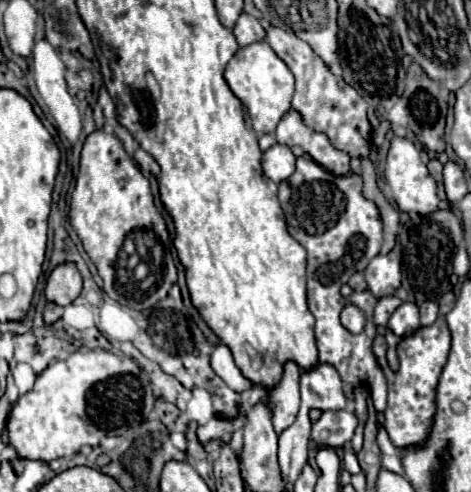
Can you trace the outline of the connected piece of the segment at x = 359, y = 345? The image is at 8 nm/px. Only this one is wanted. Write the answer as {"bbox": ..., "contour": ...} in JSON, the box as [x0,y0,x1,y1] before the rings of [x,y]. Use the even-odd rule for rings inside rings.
{"bbox":[279,157,387,411],"contour":[[[299,157],[295,173],[279,183],[279,201],[285,213],[285,223],[295,241],[299,241],[307,249],[307,303],[309,311],[315,317],[315,337],[319,349],[319,361],[331,363],[341,381],[345,395],[349,397],[355,387],[363,385],[373,391],[373,405],[377,411],[385,411],[387,407],[387,383],[377,359],[373,355],[373,339],[377,335],[373,325],[373,313],[377,300],[370,291],[354,294],[348,298],[341,297],[339,289],[347,283],[347,279],[363,271],[367,263],[381,251],[383,241],[383,223],[375,203],[367,201],[361,195],[361,177],[359,175],[343,175],[329,177],[329,171],[323,171],[313,159]],[[313,223],[319,223],[327,231],[327,239],[313,239]],[[345,305],[355,305],[365,313],[365,329],[355,335],[347,331],[339,315]]]}

